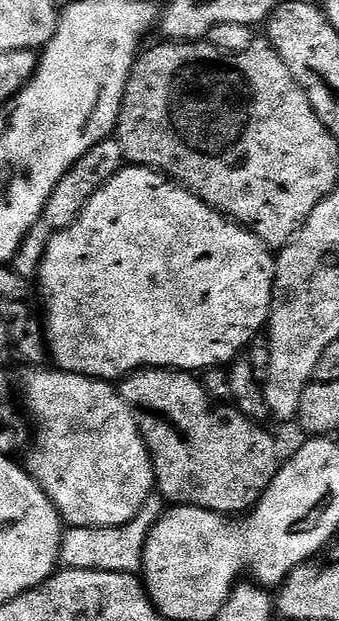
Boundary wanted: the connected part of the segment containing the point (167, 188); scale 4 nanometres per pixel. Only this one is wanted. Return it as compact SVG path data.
M123 166L103 188L92 194L92 202L84 206L80 218L72 222L72 226L59 228L51 235L44 250L36 277L36 292L44 313L49 359L55 360L58 363L55 365L61 371L107 382L121 381L139 368L172 368L179 372L198 374L207 368L229 366L249 349L250 343L269 325L275 259L275 253L255 232L215 212L201 198L192 195L169 176L155 172L152 168Z

